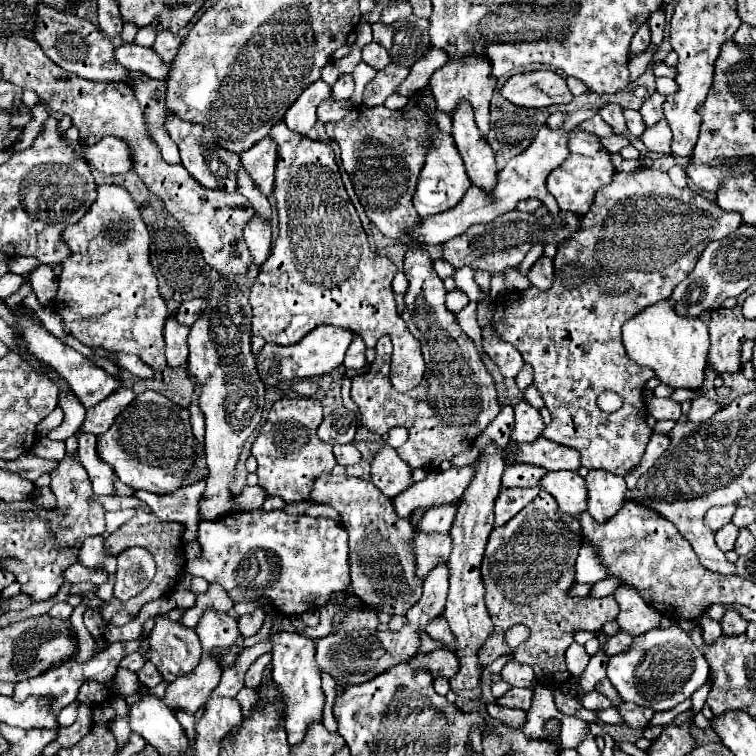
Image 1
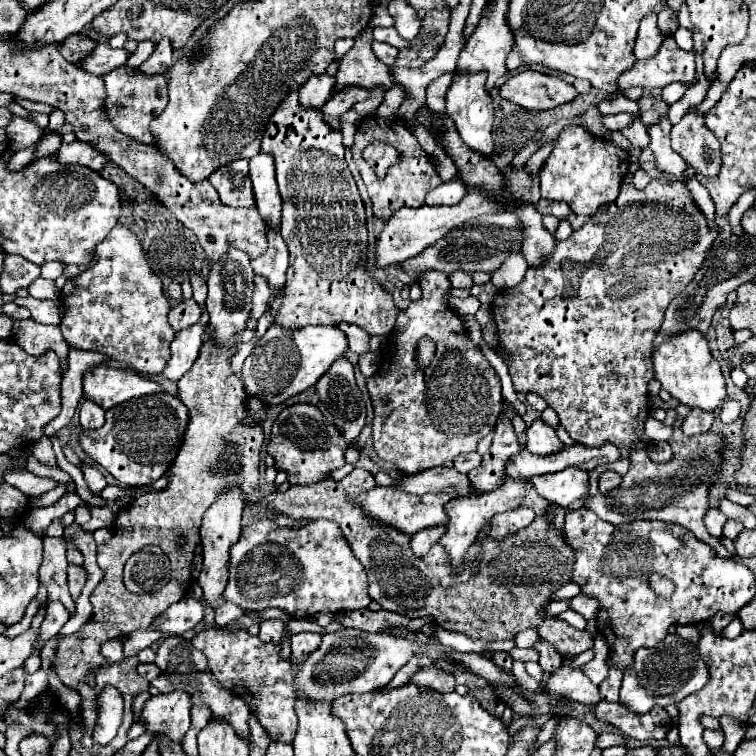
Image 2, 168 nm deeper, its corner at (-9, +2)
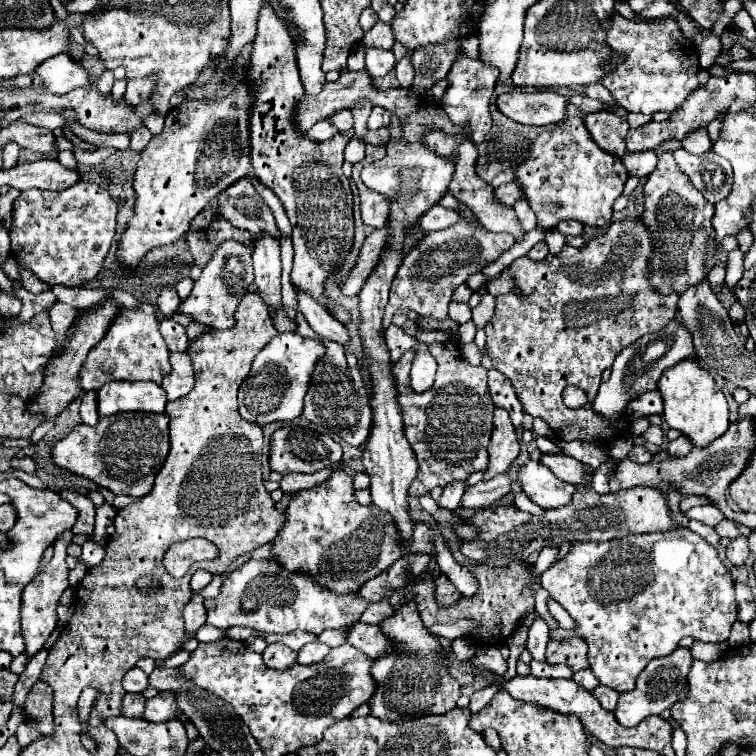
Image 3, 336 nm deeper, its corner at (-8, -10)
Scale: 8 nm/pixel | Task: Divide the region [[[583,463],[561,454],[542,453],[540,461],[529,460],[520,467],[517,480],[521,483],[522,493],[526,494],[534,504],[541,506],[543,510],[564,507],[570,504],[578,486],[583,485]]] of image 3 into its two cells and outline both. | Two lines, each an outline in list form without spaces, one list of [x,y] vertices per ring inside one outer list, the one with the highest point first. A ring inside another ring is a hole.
[[[542,453],[540,462],[544,464],[545,467],[550,468],[559,480],[564,480],[564,482],[577,486],[583,485],[583,473],[585,469],[583,463],[578,462],[578,460],[564,453]]]
[[[529,460],[520,467],[517,480],[521,483],[522,493],[543,510],[564,507],[570,504],[576,493],[577,485],[559,480],[540,461]]]

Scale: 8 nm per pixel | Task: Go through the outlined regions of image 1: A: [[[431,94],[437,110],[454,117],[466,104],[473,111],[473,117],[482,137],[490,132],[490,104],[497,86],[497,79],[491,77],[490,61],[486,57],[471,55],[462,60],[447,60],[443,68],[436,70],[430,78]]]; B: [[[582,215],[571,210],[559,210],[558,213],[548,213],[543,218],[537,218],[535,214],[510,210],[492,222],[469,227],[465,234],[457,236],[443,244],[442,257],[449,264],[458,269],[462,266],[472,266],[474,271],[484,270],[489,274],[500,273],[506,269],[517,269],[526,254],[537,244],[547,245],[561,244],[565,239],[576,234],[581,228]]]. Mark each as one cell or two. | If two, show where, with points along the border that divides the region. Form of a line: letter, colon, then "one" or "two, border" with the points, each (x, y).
A: one
B: one

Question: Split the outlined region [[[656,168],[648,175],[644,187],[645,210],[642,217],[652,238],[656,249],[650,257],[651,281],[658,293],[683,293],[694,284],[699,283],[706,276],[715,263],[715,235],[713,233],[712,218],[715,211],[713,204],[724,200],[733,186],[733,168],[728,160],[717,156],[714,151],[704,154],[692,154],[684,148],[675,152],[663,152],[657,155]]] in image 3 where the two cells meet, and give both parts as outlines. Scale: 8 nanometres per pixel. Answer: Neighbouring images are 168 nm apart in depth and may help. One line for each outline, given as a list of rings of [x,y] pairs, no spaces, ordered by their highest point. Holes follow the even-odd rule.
[[[684,148],[673,152],[677,166],[690,178],[709,203],[716,204],[728,196],[733,186],[733,168],[714,151],[692,154]]]
[[[663,152],[657,155],[657,159],[656,168],[648,175],[642,188],[645,210],[641,216],[648,225],[656,245],[649,264],[652,270],[651,281],[658,293],[683,293],[694,284],[699,283],[711,271],[715,263],[716,242],[711,222],[715,209],[712,203],[709,203],[700,193],[700,190],[694,187],[690,178],[680,170],[673,153]]]

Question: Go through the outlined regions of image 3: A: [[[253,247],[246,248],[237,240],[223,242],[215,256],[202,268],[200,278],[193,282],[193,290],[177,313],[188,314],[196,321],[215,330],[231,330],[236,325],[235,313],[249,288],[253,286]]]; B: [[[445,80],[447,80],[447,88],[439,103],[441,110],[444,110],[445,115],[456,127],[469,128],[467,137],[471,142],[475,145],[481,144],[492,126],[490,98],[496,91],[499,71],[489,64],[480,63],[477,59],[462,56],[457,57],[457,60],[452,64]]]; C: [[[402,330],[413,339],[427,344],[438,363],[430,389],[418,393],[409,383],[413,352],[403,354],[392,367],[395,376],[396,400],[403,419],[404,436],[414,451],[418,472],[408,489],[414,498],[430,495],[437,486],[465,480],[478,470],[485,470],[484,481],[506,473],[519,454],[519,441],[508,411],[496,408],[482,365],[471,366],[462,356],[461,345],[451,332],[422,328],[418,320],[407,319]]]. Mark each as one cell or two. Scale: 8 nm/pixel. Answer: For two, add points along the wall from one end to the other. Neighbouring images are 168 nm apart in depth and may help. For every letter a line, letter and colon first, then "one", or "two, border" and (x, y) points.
A: one
B: one
C: two, border (496, 408), (493, 411), (492, 429), (487, 444), (488, 463), (486, 469)

